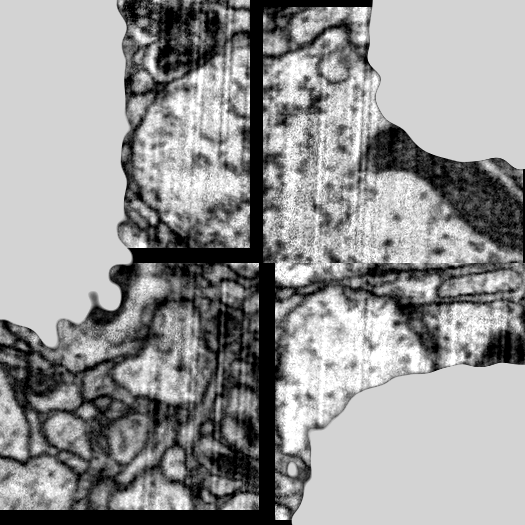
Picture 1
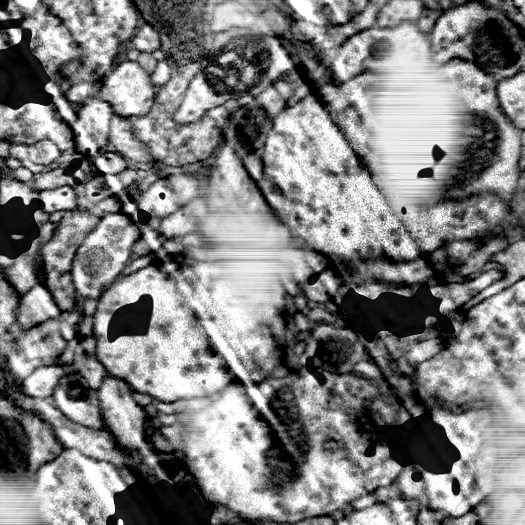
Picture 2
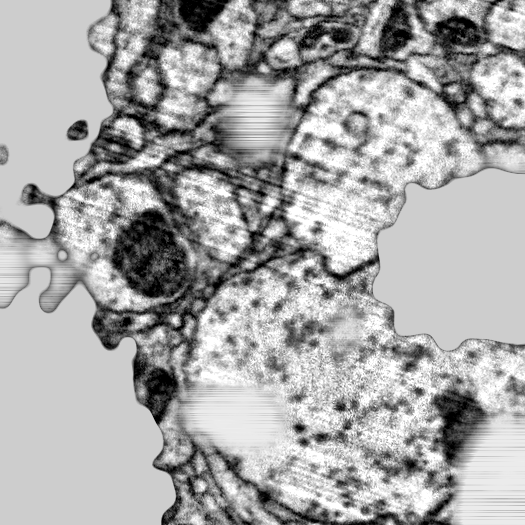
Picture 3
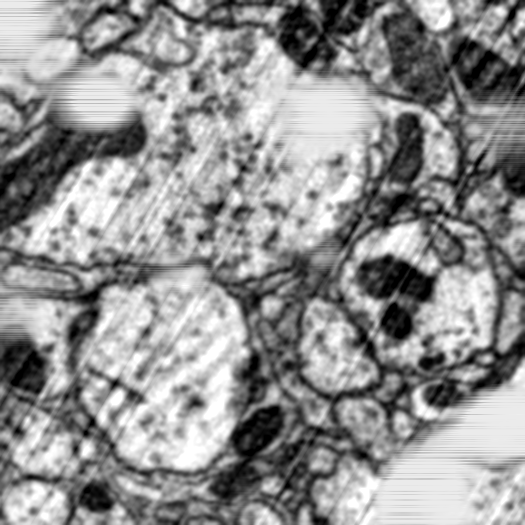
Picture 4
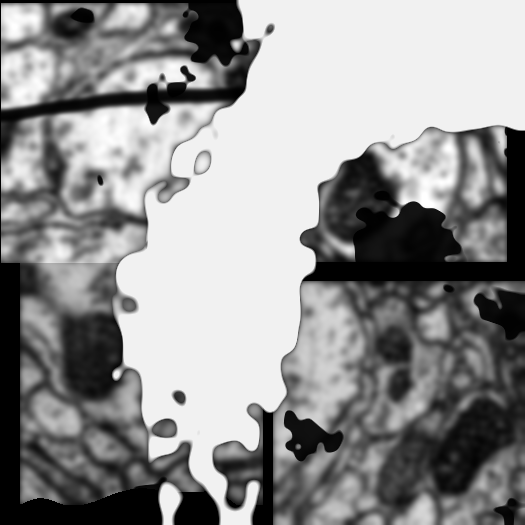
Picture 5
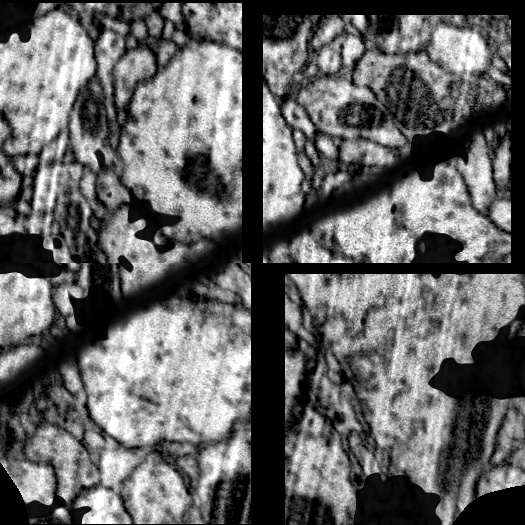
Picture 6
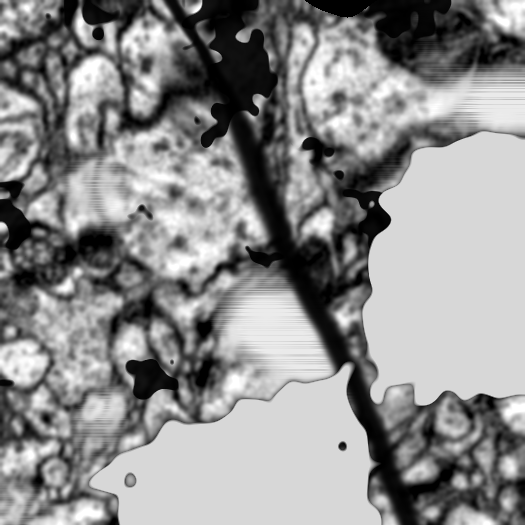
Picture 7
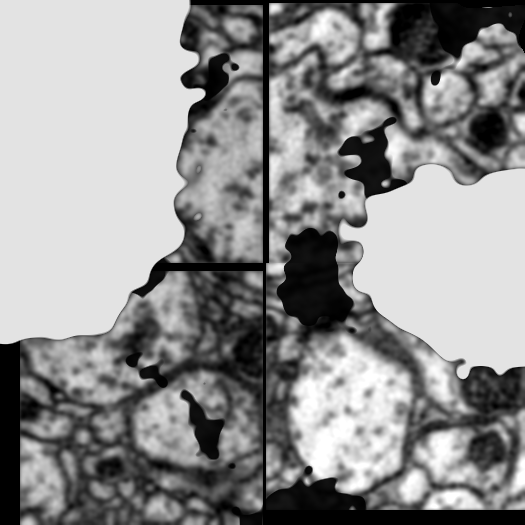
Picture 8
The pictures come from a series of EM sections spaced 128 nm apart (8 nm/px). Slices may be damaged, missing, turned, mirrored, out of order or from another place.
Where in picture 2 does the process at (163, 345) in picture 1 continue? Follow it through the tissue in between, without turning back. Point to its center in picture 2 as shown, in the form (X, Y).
(280, 470)

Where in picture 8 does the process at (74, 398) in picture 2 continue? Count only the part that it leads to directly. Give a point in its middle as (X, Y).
(25, 416)

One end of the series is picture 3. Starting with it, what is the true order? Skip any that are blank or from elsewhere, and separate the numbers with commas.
3, 5, 4, 1, 6, 8, 7, 2

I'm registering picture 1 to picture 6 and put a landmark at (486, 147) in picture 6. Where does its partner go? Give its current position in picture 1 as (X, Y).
(213, 14)

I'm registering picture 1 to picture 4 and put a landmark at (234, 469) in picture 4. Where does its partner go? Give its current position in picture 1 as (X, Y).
(282, 472)

